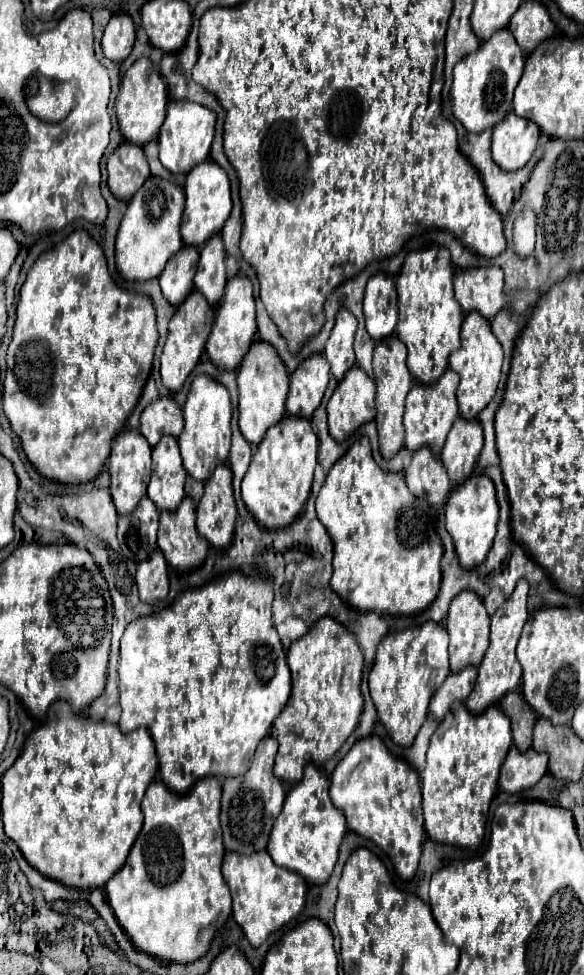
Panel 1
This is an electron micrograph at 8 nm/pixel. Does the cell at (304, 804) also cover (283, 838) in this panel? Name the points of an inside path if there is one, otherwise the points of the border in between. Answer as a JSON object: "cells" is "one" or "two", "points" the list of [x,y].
{"cells":"one","points":[[280,837]]}

